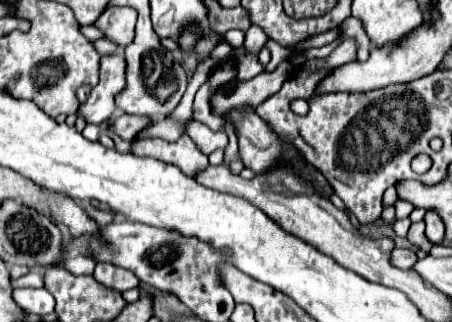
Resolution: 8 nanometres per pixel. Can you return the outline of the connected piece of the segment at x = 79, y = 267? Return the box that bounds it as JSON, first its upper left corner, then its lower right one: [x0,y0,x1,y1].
[61,254,95,274]

